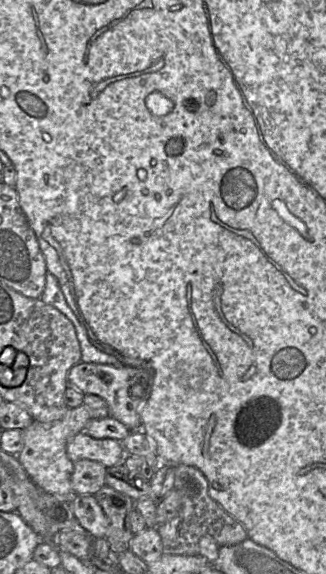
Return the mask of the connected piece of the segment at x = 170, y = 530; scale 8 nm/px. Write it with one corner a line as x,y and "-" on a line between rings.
178,464
175,466
174,489
178,490
182,497
182,504
179,513
170,521
160,524
157,531
160,534
163,553
173,555
195,556
199,554
199,540
204,535
211,536
219,546
231,546
239,544
248,538
245,528
228,514
208,494
208,481
204,474
194,466

